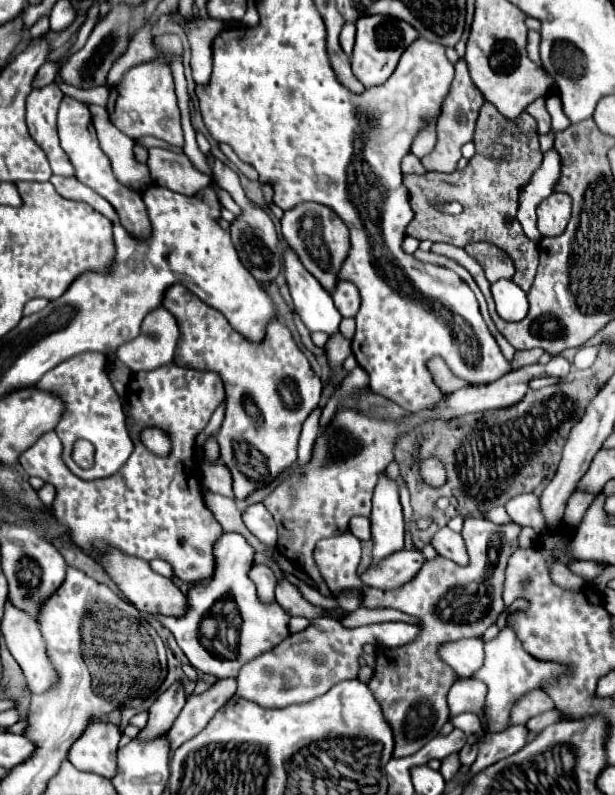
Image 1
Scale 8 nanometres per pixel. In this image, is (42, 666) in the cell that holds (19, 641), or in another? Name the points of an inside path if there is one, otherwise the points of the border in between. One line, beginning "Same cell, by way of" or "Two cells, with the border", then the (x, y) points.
Same cell, by way of (26, 656)

